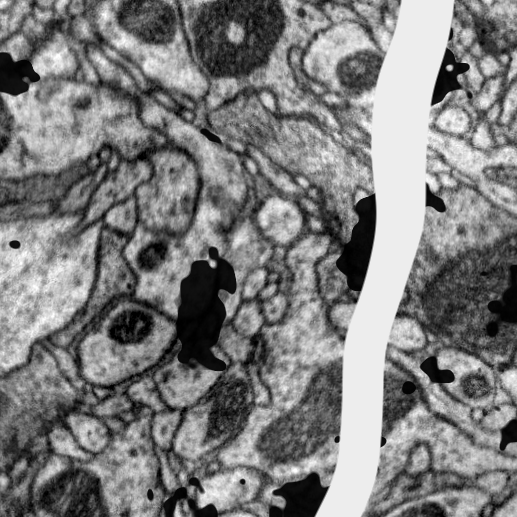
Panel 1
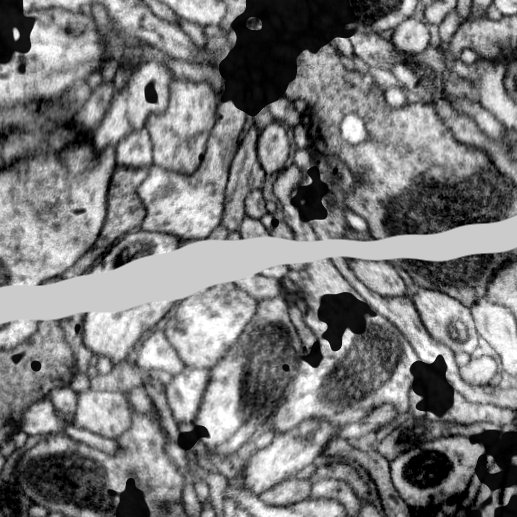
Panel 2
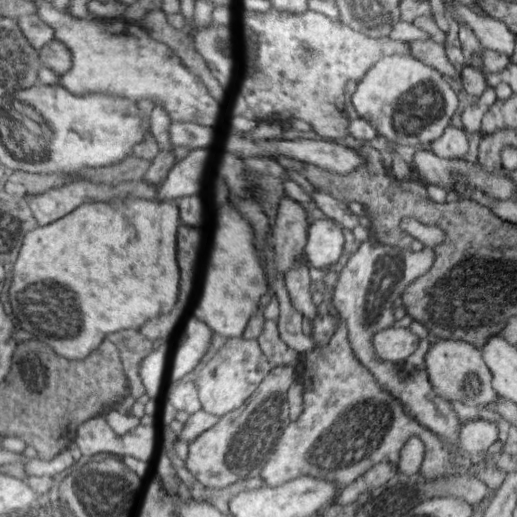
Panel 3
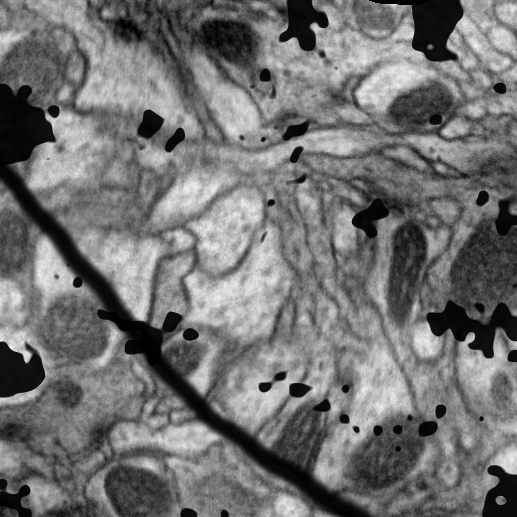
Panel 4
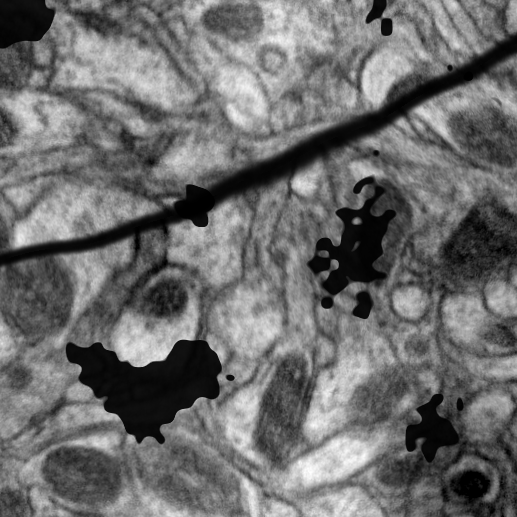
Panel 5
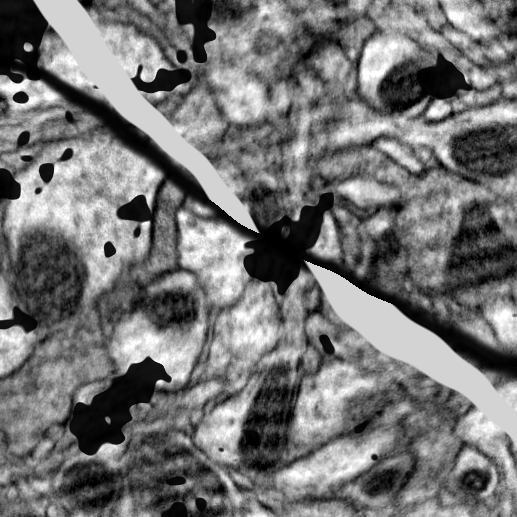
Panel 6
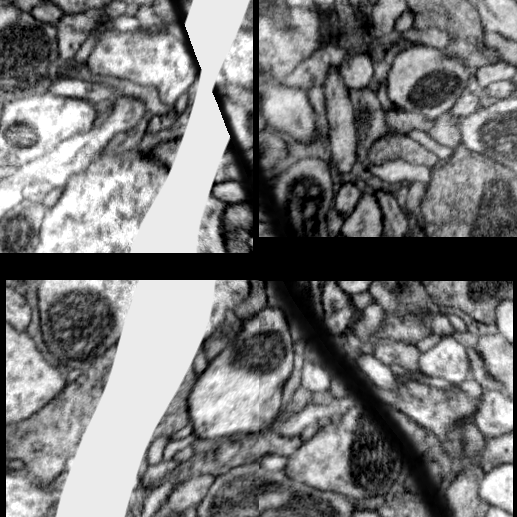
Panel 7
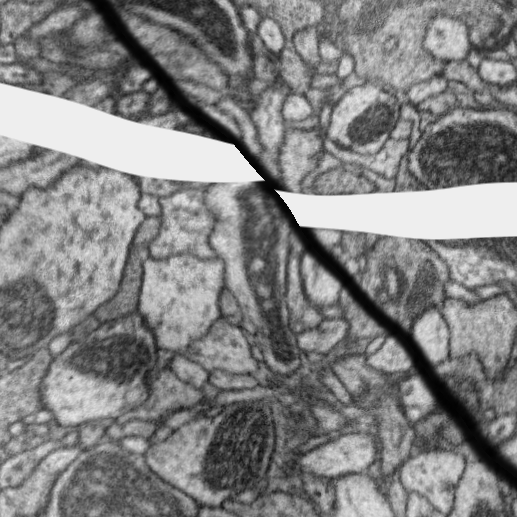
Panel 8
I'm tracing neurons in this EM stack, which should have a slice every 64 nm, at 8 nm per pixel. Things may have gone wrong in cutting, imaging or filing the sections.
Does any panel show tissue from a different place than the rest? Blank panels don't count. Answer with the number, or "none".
none

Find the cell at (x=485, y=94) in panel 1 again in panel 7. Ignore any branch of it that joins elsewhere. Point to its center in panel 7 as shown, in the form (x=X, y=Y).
(x=499, y=71)

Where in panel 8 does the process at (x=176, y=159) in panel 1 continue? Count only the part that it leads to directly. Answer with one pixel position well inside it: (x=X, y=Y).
(x=184, y=230)

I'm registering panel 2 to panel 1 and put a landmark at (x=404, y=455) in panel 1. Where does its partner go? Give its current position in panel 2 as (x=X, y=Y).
(x=404, y=401)

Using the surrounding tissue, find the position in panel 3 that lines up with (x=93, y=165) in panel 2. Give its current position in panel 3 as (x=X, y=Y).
(x=154, y=220)

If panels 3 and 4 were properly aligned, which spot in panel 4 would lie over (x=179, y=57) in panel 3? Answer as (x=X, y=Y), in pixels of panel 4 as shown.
(x=158, y=60)

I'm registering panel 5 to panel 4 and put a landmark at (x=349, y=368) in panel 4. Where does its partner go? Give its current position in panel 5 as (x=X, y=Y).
(x=326, y=320)

